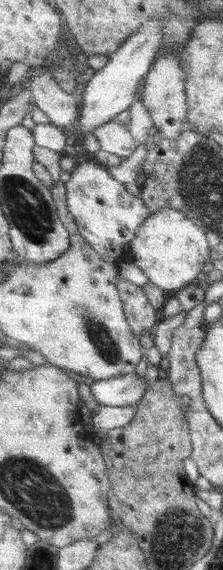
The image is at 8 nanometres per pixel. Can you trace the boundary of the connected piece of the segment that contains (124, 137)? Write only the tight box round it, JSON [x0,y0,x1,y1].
[95,120,139,160]

